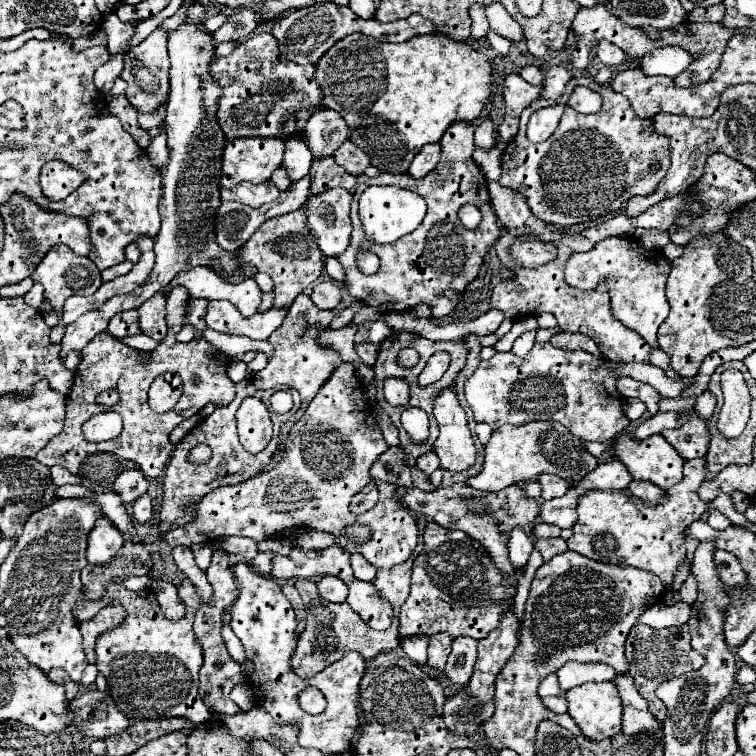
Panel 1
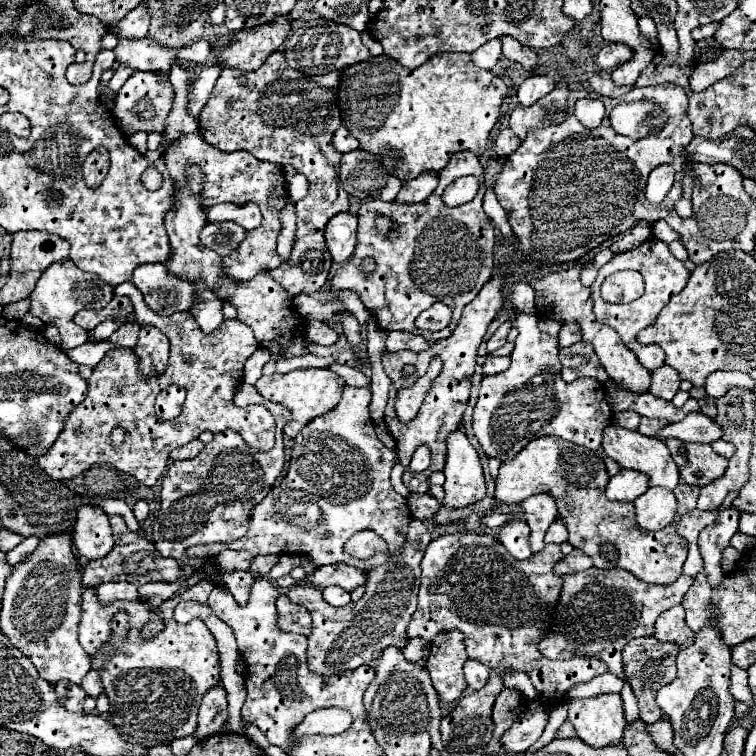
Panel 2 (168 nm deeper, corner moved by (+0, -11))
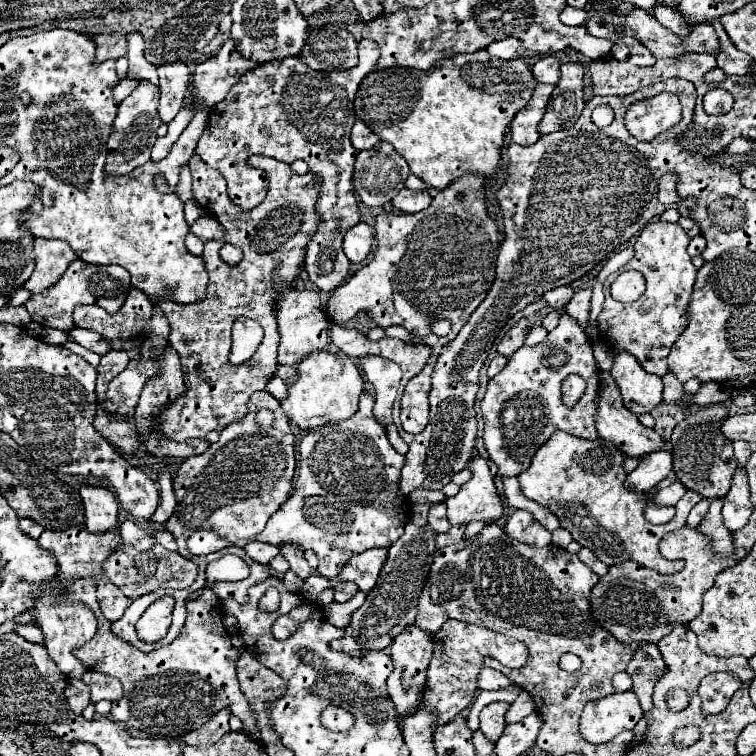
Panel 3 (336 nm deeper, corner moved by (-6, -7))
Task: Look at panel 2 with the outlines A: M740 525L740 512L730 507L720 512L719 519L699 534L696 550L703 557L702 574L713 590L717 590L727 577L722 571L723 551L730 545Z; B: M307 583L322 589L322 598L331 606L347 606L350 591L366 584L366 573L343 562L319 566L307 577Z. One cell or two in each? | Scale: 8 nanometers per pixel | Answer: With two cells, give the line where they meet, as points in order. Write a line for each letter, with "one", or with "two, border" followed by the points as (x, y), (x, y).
A: one
B: two, border (322, 589), (327, 585), (333, 584), (349, 591)

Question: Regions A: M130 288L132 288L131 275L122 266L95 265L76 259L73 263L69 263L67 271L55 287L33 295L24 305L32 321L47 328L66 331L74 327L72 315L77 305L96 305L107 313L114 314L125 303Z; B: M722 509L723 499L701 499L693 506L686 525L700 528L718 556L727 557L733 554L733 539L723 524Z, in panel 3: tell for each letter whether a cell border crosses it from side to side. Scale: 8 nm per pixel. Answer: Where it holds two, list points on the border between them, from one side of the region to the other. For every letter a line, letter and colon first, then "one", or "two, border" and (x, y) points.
A: one
B: two, border (708, 499), (708, 510), (698, 523), (698, 526)

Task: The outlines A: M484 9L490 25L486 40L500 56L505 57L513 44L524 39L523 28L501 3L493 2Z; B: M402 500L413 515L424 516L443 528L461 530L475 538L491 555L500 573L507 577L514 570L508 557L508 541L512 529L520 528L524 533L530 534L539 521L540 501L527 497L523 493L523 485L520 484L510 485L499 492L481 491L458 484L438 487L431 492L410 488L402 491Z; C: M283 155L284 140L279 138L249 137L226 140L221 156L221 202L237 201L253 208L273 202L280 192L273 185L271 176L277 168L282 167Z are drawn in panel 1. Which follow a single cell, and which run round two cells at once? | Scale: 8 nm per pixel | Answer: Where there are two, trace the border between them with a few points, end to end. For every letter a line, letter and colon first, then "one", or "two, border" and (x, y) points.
A: two, border (490, 30), (504, 36), (512, 44)
B: one
C: two, border (270, 180), (259, 183), (244, 181), (239, 182), (234, 187), (221, 188)

